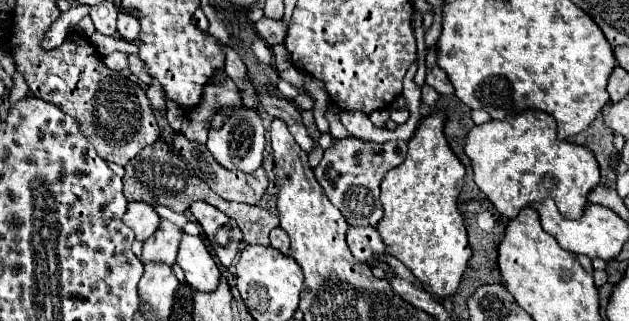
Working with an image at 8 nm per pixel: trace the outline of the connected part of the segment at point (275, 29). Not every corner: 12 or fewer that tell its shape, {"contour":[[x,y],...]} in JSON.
{"contour":[[262,16],[254,24],[269,46],[281,44],[287,27],[280,20]]}

